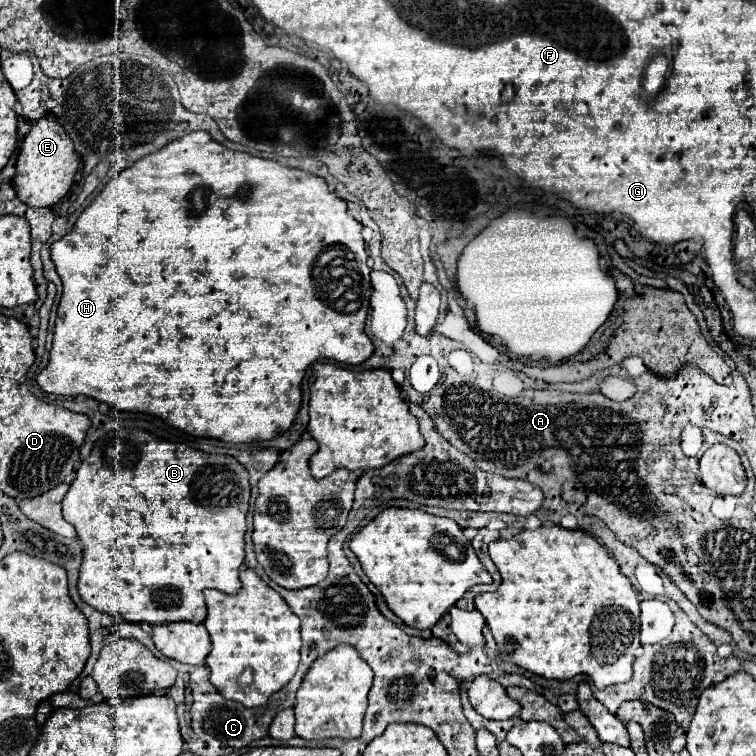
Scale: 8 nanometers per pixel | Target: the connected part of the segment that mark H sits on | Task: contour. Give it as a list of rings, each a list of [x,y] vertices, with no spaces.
[[[191,132],[173,140],[111,180],[91,206],[83,210],[73,230],[51,244],[51,260],[63,280],[63,296],[57,310],[51,358],[47,368],[39,374],[37,384],[49,394],[89,396],[118,411],[157,416],[169,426],[197,438],[217,438],[235,444],[271,440],[287,432],[297,418],[303,400],[301,382],[313,362],[335,360],[359,366],[371,358],[375,350],[371,338],[365,334],[371,270],[367,266],[367,248],[361,238],[361,228],[363,226],[347,214],[347,202],[339,200],[319,176],[247,152],[233,152],[211,140],[207,132]]]

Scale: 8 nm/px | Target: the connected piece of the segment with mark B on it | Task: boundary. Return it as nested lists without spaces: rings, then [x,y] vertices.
[[[121,430],[121,432],[109,432],[97,442],[99,448],[99,458],[95,452],[95,446],[89,454],[89,458],[83,460],[83,464],[77,470],[77,478],[71,484],[65,500],[63,500],[63,518],[71,522],[77,530],[79,540],[83,542],[83,562],[81,562],[81,574],[79,574],[79,594],[81,598],[101,610],[109,612],[115,616],[121,616],[125,622],[133,624],[171,624],[171,622],[195,622],[201,624],[205,622],[207,608],[205,608],[205,598],[203,590],[205,588],[215,588],[225,594],[237,594],[241,588],[239,582],[239,568],[245,560],[245,532],[247,532],[247,512],[249,512],[249,474],[233,456],[219,456],[219,454],[208,454],[193,450],[183,443],[173,443],[166,440],[159,440],[157,436],[145,432],[145,430]]]

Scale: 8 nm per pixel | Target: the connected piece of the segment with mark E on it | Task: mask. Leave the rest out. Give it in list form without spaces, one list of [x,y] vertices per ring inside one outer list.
[[[45,116],[31,126],[29,134],[25,136],[21,144],[21,154],[15,166],[17,172],[13,178],[13,188],[17,196],[21,198],[21,202],[33,208],[37,206],[51,208],[71,190],[79,164],[81,164],[79,154],[75,152],[73,142],[69,140],[67,132],[61,128],[61,124],[55,118]]]

